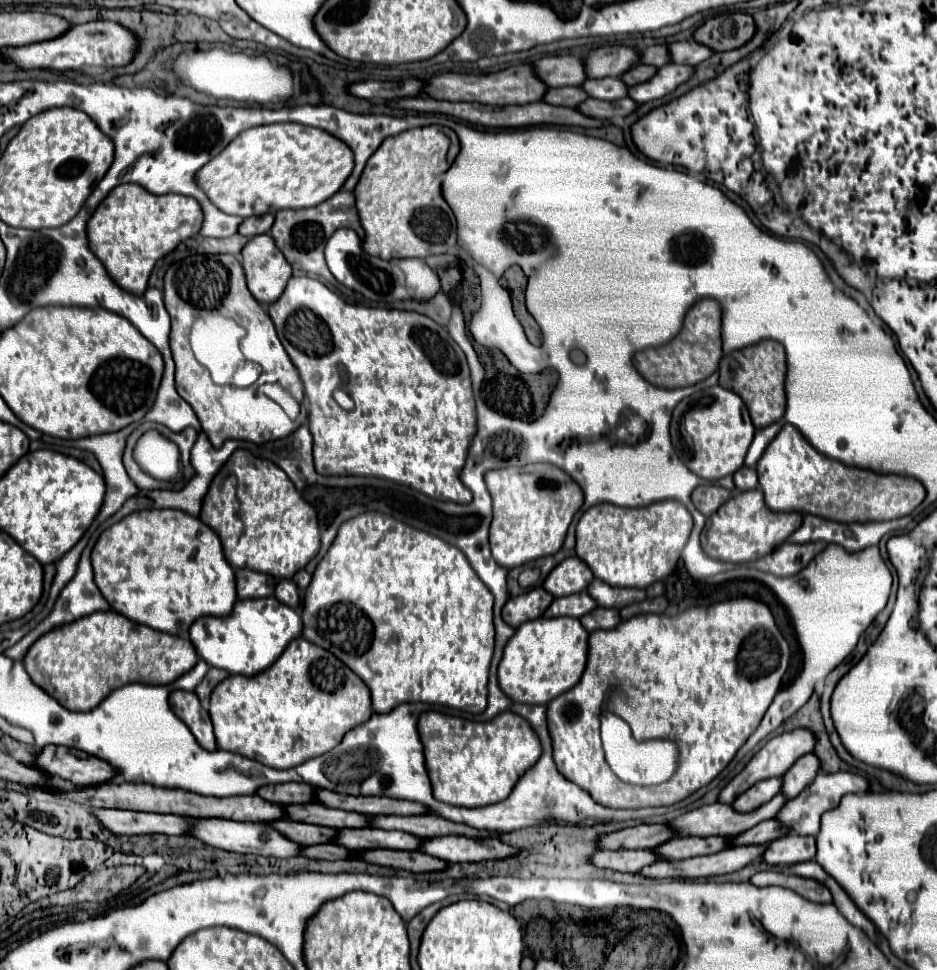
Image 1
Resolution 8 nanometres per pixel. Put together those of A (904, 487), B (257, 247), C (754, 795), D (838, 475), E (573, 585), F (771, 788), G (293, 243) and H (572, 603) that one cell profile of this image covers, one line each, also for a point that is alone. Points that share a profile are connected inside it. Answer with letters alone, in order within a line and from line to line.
A D
B
C F
E
G
H

